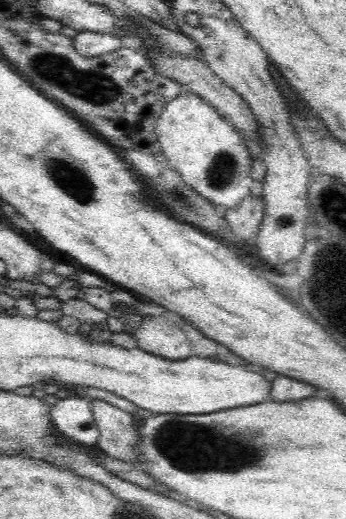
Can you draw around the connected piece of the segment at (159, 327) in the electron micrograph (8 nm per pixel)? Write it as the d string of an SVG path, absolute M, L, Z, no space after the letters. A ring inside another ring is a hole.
M166 315L143 317L141 324L131 332L131 335L137 341L138 348L166 359L181 360L193 355L193 349L186 334L174 324L174 321L166 318Z

